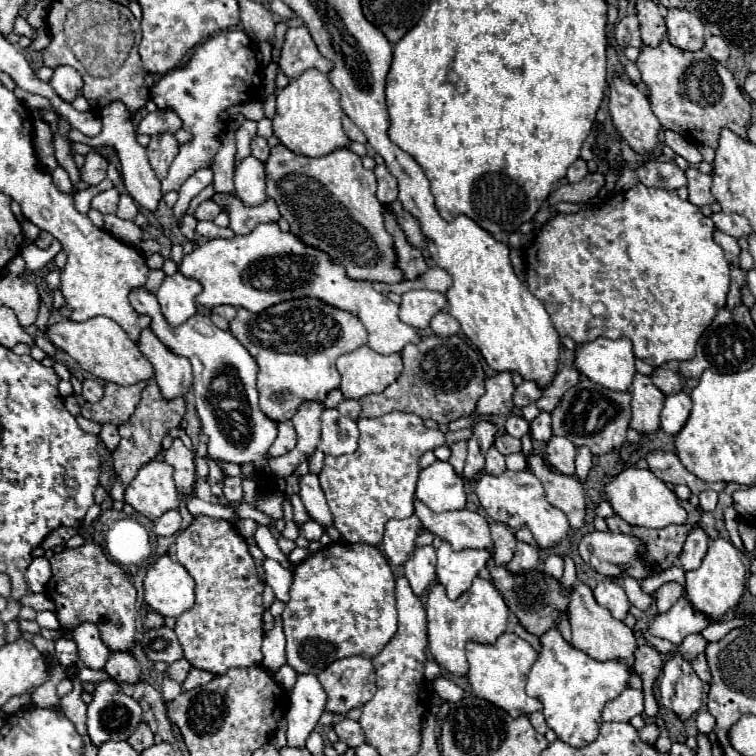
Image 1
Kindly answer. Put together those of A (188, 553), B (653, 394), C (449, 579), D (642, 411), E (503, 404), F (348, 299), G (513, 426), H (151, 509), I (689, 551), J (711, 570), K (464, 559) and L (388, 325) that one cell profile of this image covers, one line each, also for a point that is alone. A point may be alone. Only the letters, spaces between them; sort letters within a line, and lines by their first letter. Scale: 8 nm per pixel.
A
B D
C K
E
F L
G
H
I
J

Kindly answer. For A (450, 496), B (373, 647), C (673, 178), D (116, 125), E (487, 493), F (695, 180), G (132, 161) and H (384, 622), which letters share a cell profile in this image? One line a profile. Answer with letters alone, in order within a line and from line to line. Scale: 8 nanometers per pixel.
A
B H
C
D G
E
F

